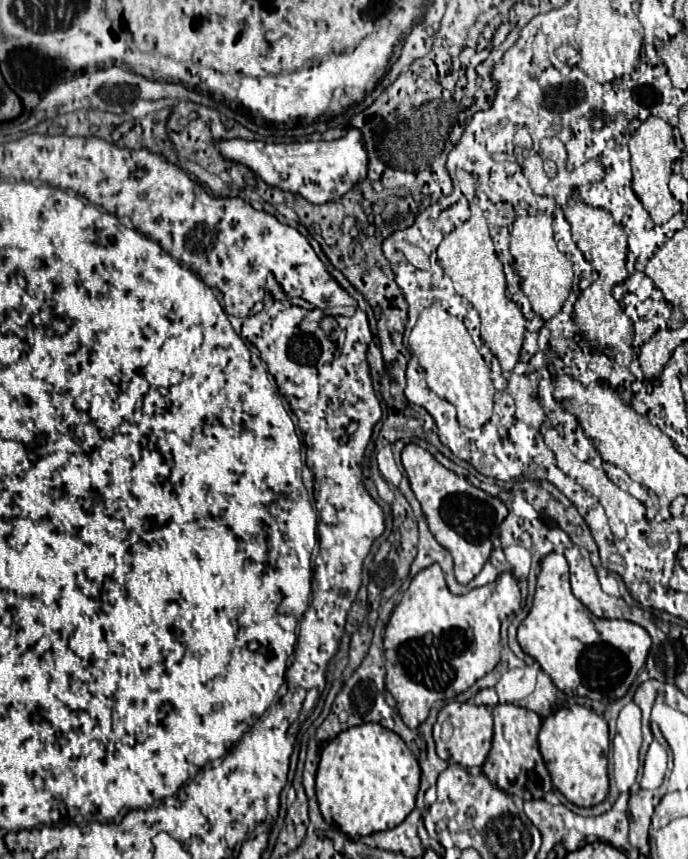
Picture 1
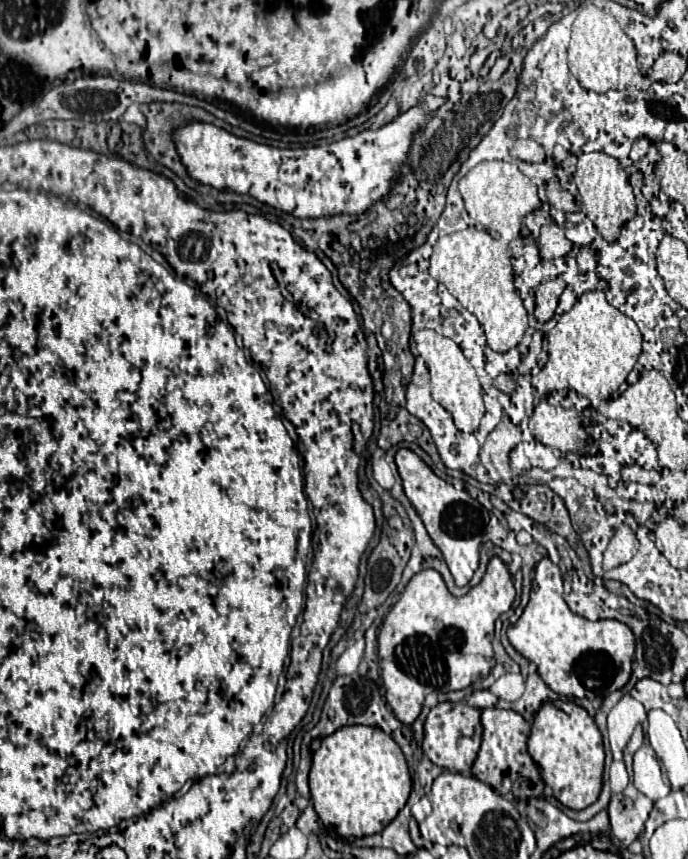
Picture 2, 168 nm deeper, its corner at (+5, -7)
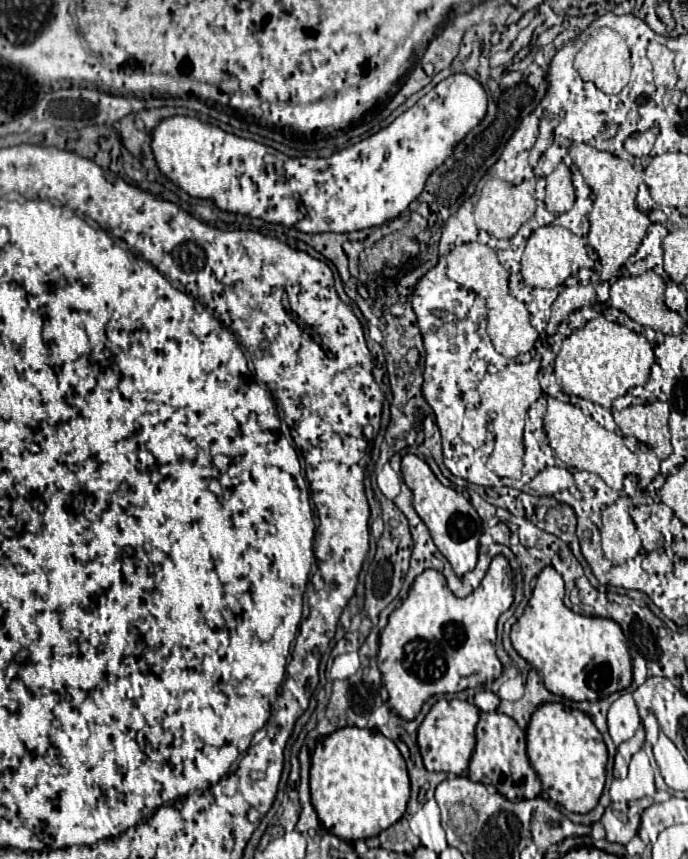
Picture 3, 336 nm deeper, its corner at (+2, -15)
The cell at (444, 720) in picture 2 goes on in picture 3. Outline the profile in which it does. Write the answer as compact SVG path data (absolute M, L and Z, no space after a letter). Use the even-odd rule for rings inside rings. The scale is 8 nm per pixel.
M439 699L417 729L417 743L423 757L423 765L429 771L463 775L469 767L469 759L475 747L477 721L479 721L479 711L475 705L461 699L451 699L451 701Z

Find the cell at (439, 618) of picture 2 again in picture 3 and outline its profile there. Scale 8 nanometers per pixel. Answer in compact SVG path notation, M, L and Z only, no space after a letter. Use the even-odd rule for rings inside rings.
M495 555L481 585L467 597L455 597L445 577L435 571L423 571L415 583L411 585L409 597L389 615L389 623L381 633L381 649L377 655L377 663L381 669L381 677L385 689L389 691L389 705L403 717L415 719L421 711L421 705L437 693L457 693L469 687L481 687L493 683L501 675L501 661L495 655L495 627L501 613L505 613L513 603L513 575L509 561L503 555Z

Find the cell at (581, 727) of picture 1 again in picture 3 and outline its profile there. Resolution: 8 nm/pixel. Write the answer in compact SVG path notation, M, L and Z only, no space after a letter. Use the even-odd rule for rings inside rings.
M543 703L527 727L527 755L541 777L543 793L571 813L589 813L606 782L607 747L591 717L563 703Z

